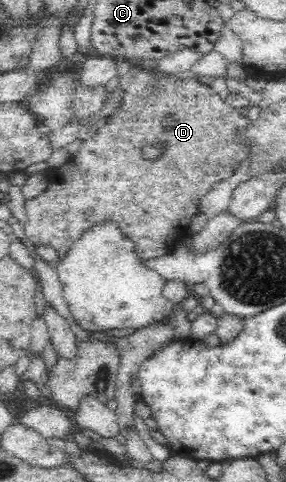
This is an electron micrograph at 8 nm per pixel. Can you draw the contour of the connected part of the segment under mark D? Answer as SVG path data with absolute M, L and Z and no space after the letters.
M133 64L129 71L120 79L119 86L119 90L124 92L120 107L114 110L112 115L109 116L107 123L100 127L96 134L86 141L82 141L81 146L70 157L70 160L64 164L64 167L61 166L58 169L54 169L54 171L74 171L74 181L52 183L48 186L48 189L44 190L44 193L24 202L25 217L27 218L24 225L26 235L35 245L54 247L58 252L59 258L64 257L65 251L68 251L68 248L80 238L80 235L88 227L92 227L92 224L100 220L116 220L116 222L120 222L120 226L127 233L127 237L132 238L136 242L136 252L145 260L166 255L182 239L190 238L190 219L199 212L201 199L204 195L213 188L215 183L232 177L239 161L244 161L247 158L249 149L245 145L238 146L233 142L233 133L245 122L244 118L240 116L238 109L230 106L213 88L208 87L206 83L202 83L200 79L196 79L196 75L164 73L164 71L156 69L156 64L151 67L138 67L138 65Z

